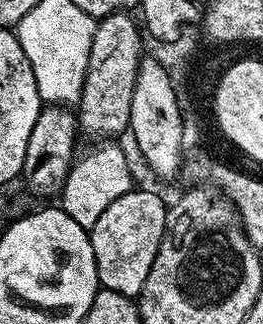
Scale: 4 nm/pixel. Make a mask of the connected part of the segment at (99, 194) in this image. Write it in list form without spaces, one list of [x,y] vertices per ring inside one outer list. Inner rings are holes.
[[[117,144],[94,146],[97,146],[94,150],[87,151],[82,158],[80,155],[74,161],[69,179],[65,181],[65,188],[59,195],[60,209],[65,210],[67,216],[75,220],[75,224],[87,231],[92,230],[95,220],[99,220],[99,216],[103,216],[103,212],[107,212],[107,208],[111,208],[115,200],[119,200],[119,196],[123,196],[135,186],[133,174],[129,171],[129,158]]]

